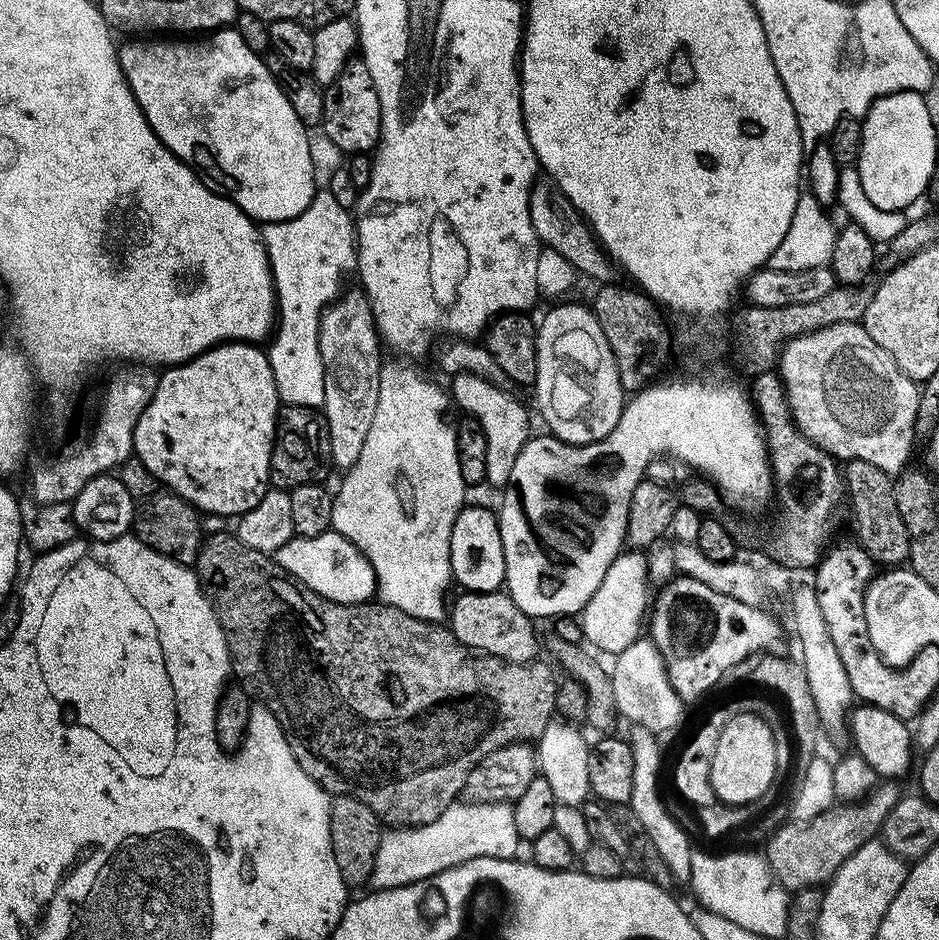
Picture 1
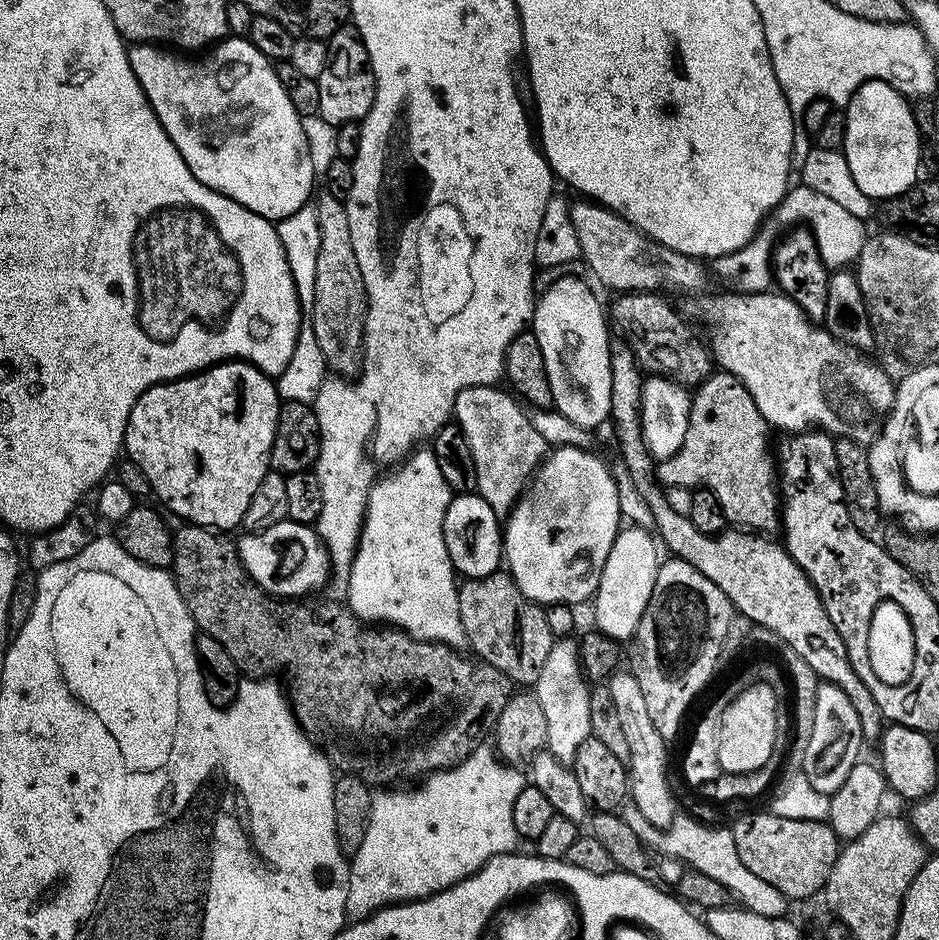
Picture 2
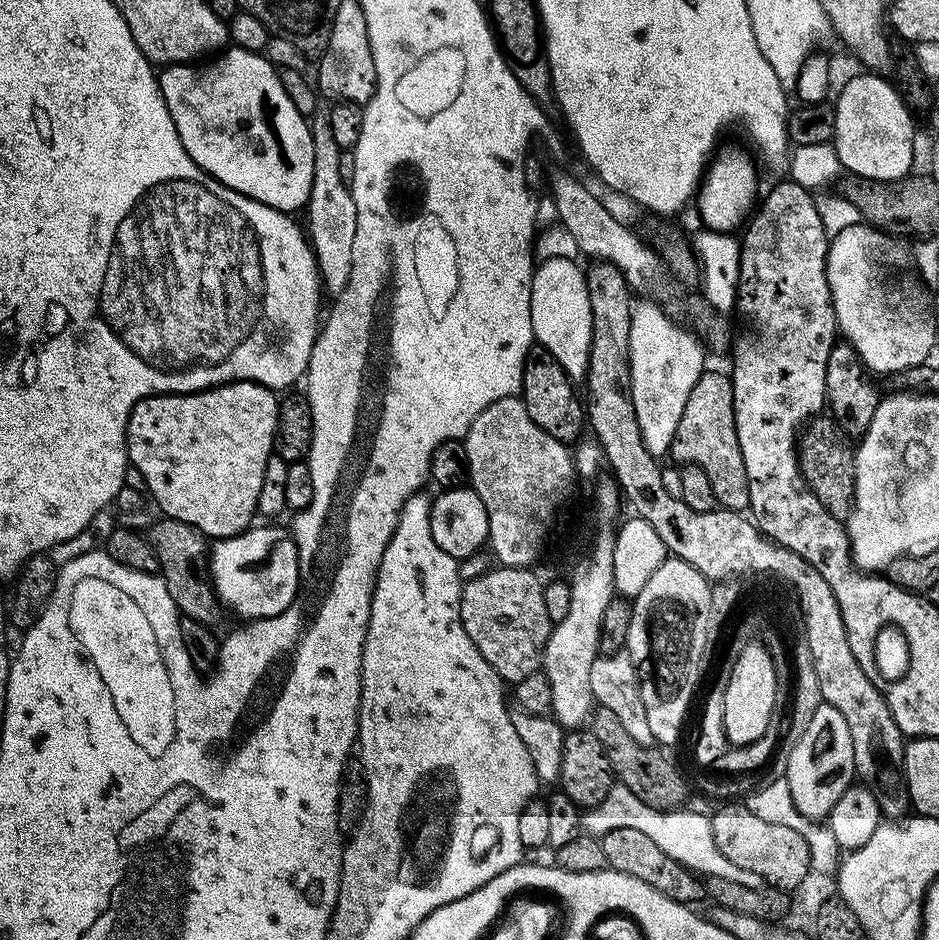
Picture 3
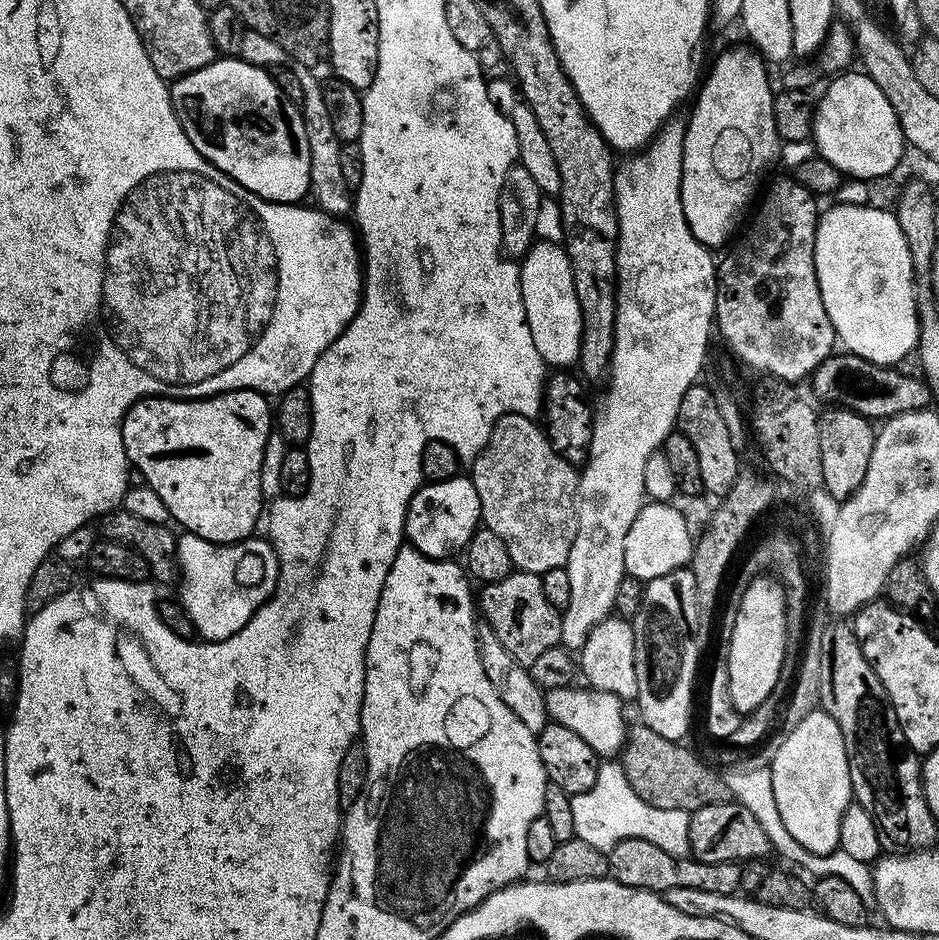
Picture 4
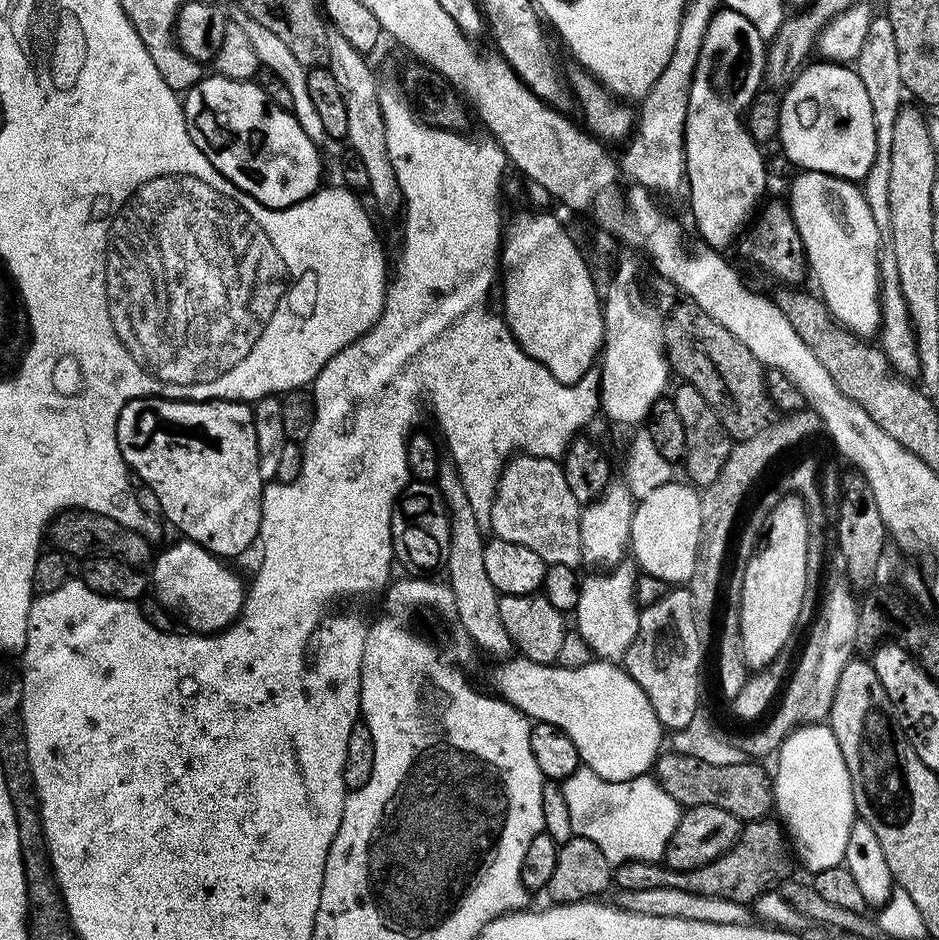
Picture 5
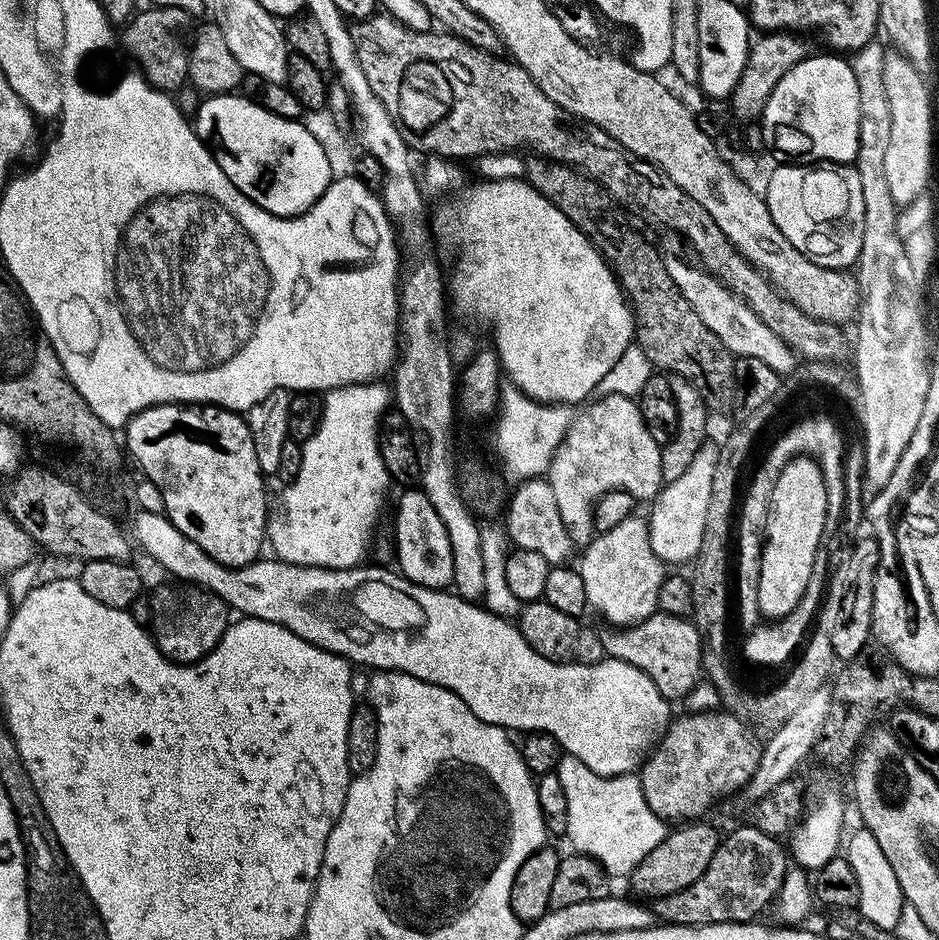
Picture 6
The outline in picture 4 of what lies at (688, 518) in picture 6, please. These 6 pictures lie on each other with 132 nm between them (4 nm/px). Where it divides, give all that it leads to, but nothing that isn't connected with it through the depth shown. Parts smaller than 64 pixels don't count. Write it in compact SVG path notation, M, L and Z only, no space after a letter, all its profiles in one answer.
M651 501L645 503L643 510L630 526L630 531L626 534L625 547L626 551L623 554L625 573L641 582L647 582L685 567L691 561L695 541L683 514L674 507L674 504Z

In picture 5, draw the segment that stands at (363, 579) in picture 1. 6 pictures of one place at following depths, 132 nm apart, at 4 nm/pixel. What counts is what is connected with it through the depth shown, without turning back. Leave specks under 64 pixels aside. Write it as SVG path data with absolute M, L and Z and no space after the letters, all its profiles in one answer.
M187 538L177 541L161 553L159 551L150 566L150 584L156 599L177 615L182 614L193 633L215 635L224 631L243 612L246 584L243 584L241 578L232 569L224 565L227 563L223 559L206 551L200 544Z

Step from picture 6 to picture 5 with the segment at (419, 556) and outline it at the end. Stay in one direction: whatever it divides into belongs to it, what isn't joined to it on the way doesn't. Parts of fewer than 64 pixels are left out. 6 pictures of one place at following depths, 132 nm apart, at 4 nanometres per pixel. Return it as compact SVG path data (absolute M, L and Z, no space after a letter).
M412 482L405 487L392 512L392 550L397 561L400 560L408 568L417 568L417 573L432 574L435 568L443 569L450 554L451 528L448 520L448 508L439 488L432 482Z

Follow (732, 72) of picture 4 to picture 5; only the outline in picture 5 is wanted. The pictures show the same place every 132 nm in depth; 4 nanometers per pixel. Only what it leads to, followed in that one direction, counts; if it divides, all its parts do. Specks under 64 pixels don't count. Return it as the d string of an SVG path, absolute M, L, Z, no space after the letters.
M724 6L710 18L710 26L706 26L706 38L702 38L702 50L690 86L690 102L686 106L684 171L686 188L690 190L690 208L694 222L707 242L705 245L714 250L724 250L733 239L733 242L737 239L757 211L768 184L768 176L770 177L766 156L764 160L760 153L763 152L761 145L748 133L746 123L752 100L761 92L764 84L764 63L767 57L762 34L758 34L758 30L754 30L752 23L742 18L742 14Z

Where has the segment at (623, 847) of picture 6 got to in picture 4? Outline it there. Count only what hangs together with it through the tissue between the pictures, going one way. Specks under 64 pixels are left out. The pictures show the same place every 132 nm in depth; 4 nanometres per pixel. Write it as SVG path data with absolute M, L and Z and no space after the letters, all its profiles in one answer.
M601 763L598 782L590 790L572 797L572 809L576 839L590 842L590 846L605 854L626 838L654 842L658 850L666 850L666 854L681 858L687 857L692 851L690 813L686 810L662 810L658 806L650 806L650 802L642 802L626 778L623 763Z

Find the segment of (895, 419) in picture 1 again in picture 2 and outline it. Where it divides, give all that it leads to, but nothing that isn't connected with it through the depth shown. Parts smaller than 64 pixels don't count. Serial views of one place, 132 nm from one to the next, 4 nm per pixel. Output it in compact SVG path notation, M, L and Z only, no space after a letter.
M732 290L722 296L700 294L692 304L691 315L701 316L712 323L706 343L713 361L723 371L734 374L750 390L754 406L773 429L781 428L784 434L807 432L812 429L828 433L833 438L856 440L871 445L884 428L884 420L892 409L896 397L896 384L861 349L843 344L831 336L827 328L808 319L791 295L776 290L739 294Z

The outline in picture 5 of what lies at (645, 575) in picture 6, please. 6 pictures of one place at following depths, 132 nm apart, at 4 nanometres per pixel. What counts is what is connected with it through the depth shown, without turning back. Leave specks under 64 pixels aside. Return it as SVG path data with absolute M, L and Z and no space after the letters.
M621 562L609 567L601 576L583 577L580 597L574 611L575 631L586 638L593 657L609 662L623 661L626 650L638 634L640 608L636 602L636 578L638 568L635 563Z

